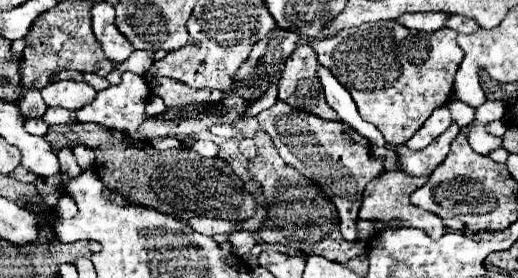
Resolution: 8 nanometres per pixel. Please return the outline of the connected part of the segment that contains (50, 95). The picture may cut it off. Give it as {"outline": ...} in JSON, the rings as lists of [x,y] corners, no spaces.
{"outline":[[[57,81],[57,83],[49,83],[47,87],[43,87],[41,95],[49,107],[81,109],[95,99],[97,91],[87,83]]]}

